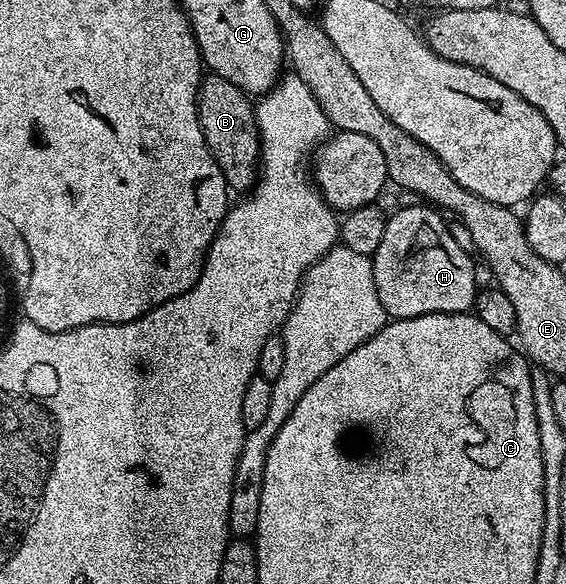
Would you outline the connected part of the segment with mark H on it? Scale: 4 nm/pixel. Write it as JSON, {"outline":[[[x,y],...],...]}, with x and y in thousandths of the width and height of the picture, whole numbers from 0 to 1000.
{"outline":[[[739,351],[686,372],[677,411],[657,435],[670,517],[689,546],[829,534],[846,498],[836,445],[797,401],[779,366],[760,351]]]}

